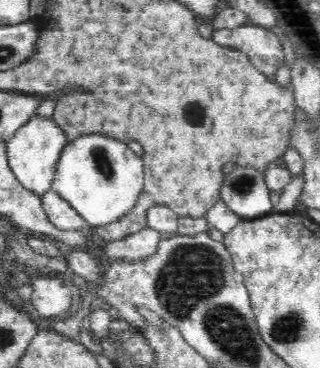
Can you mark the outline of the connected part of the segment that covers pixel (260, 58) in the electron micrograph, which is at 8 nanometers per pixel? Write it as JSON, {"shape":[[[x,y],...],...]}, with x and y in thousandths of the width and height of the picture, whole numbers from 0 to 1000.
{"shape":[[[772,63],[738,76],[675,79],[659,106],[688,125],[766,144],[781,171],[844,220],[856,220],[866,185],[894,177],[875,95],[853,76]]]}

